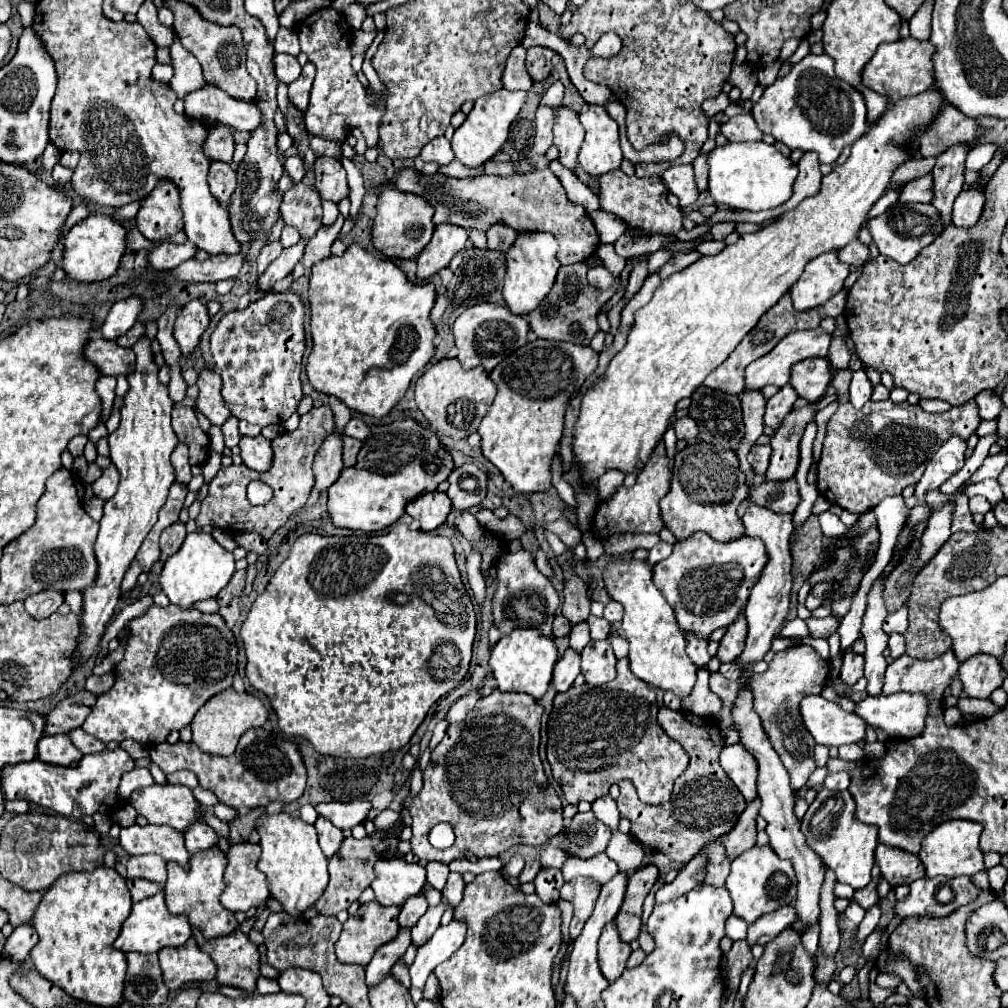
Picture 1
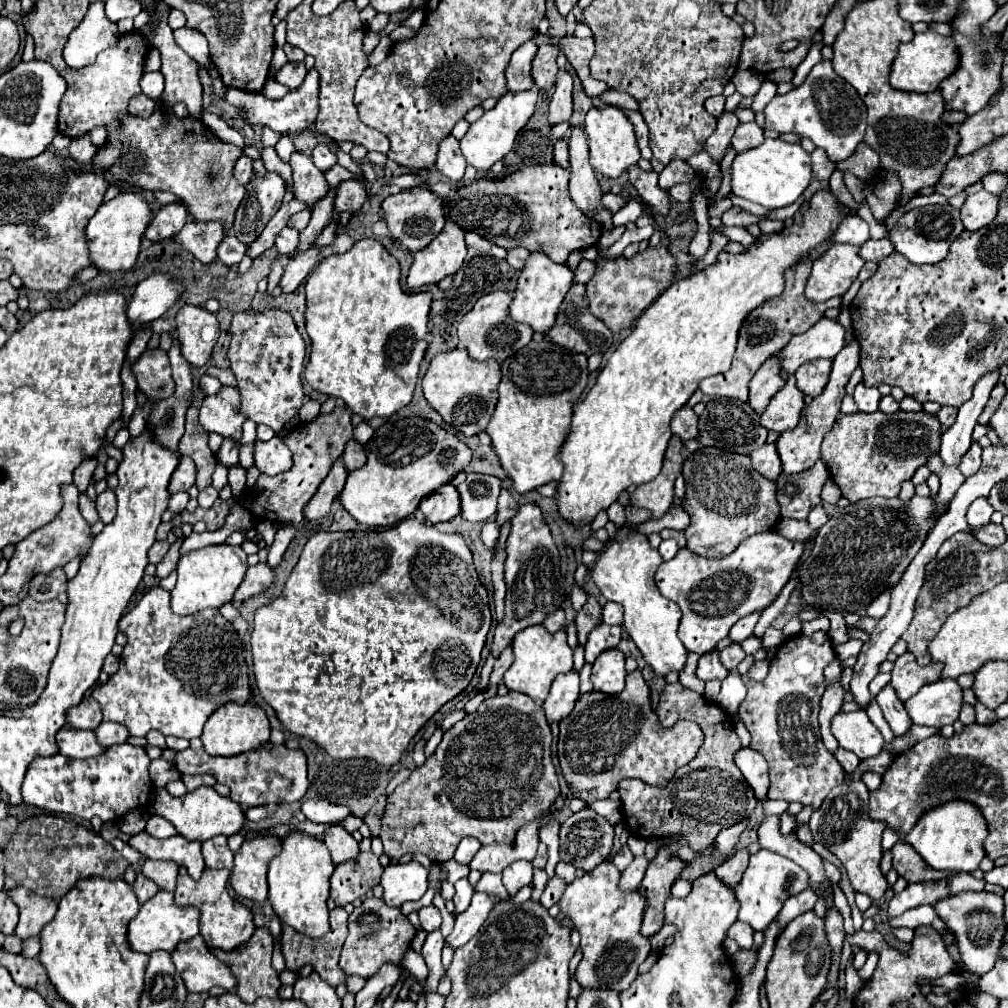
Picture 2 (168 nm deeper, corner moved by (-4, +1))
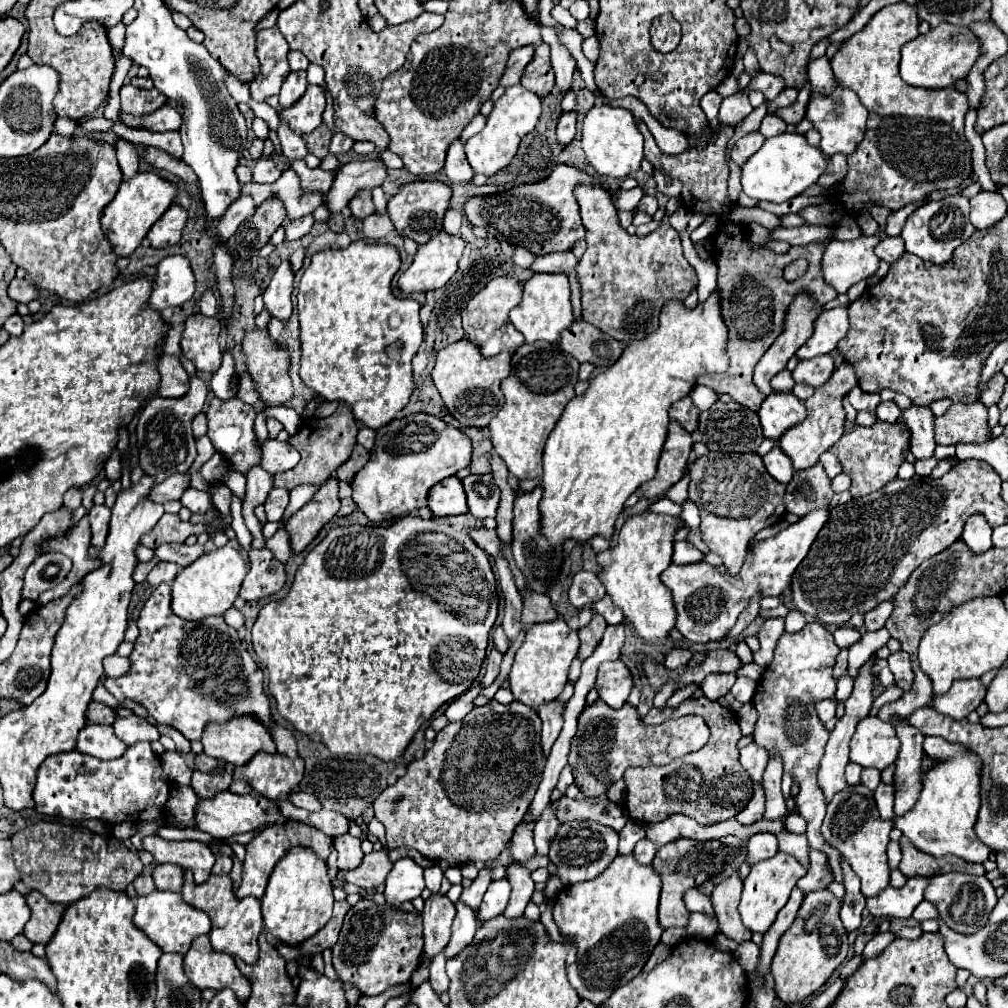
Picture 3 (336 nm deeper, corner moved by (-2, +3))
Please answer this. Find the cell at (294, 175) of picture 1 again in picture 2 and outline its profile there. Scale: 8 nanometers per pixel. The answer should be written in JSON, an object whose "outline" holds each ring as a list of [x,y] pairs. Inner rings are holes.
{"outline":[[[317,145],[311,159],[315,161],[317,169],[321,169],[321,171],[325,171],[325,169],[329,169],[329,167],[333,167],[337,163],[337,155],[327,145]]]}

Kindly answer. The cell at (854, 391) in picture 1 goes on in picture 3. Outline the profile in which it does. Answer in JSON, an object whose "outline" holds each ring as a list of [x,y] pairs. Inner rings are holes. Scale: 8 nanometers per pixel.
{"outline":[[[853,387],[851,391],[849,391],[849,401],[851,401],[851,405],[857,409],[857,411],[871,411],[871,413],[875,413],[875,407],[879,405],[879,393],[873,393],[873,395],[869,395],[869,393],[865,393],[865,391],[861,391],[861,387]]]}

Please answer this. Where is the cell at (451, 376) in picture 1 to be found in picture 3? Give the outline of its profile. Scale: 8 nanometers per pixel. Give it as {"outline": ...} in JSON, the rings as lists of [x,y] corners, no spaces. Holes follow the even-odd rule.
{"outline":[[[461,339],[441,349],[437,353],[431,379],[449,415],[453,415],[453,419],[457,419],[461,425],[467,425],[467,427],[487,427],[505,401],[499,389],[499,383],[509,375],[509,369],[511,369],[509,361],[511,361],[509,351],[501,351],[495,357],[481,357],[479,349],[467,339]]]}

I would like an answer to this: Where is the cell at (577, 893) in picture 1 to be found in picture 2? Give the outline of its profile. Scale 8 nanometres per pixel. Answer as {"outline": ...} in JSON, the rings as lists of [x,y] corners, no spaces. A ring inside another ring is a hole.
{"outline":[[[605,861],[591,873],[575,879],[567,885],[559,905],[565,915],[571,917],[579,935],[583,959],[575,971],[575,979],[583,989],[613,989],[625,991],[637,977],[639,965],[651,953],[651,943],[641,935],[643,911],[647,907],[641,889],[623,891],[619,887],[621,871]]]}

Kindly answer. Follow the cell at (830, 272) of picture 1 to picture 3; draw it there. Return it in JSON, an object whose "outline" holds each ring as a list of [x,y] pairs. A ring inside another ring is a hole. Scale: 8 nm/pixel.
{"outline":[[[879,235],[861,237],[855,241],[829,241],[821,261],[825,283],[837,293],[847,293],[847,289],[861,279],[869,279],[879,267],[879,257],[873,253],[877,243]]]}

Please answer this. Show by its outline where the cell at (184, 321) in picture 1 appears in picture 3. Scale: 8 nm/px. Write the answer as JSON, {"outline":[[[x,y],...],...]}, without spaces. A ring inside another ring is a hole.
{"outline":[[[193,313],[185,319],[181,351],[189,361],[193,361],[197,371],[213,373],[221,365],[219,333],[221,333],[221,321],[217,317],[205,317],[201,313]]]}

